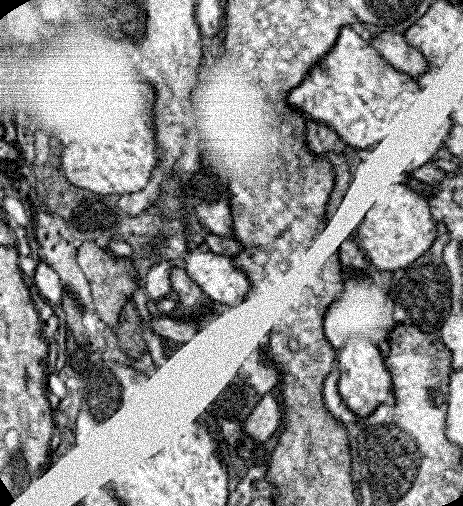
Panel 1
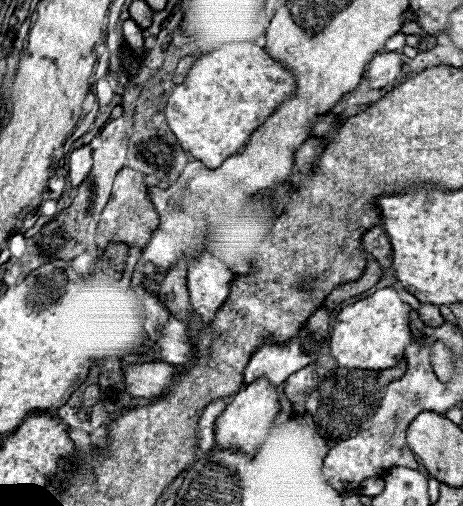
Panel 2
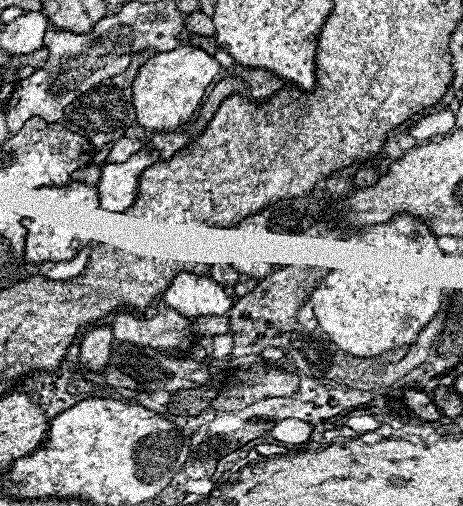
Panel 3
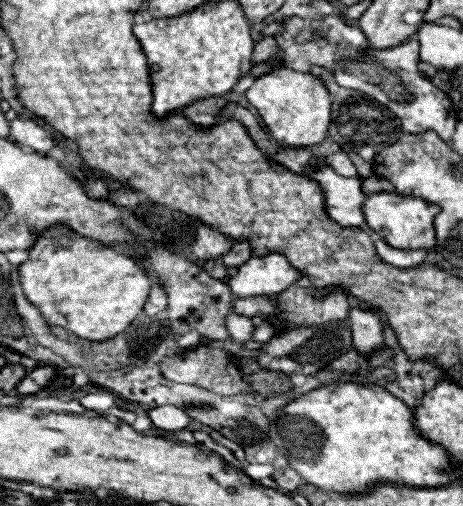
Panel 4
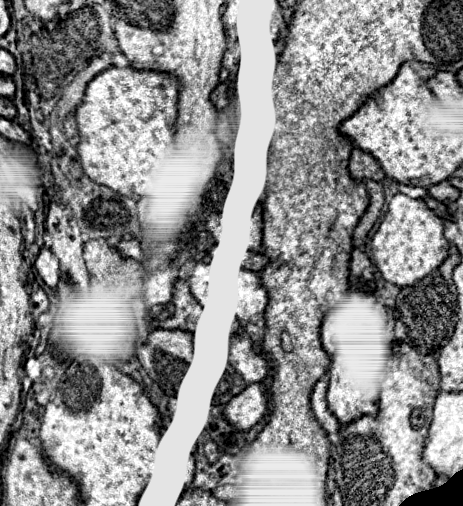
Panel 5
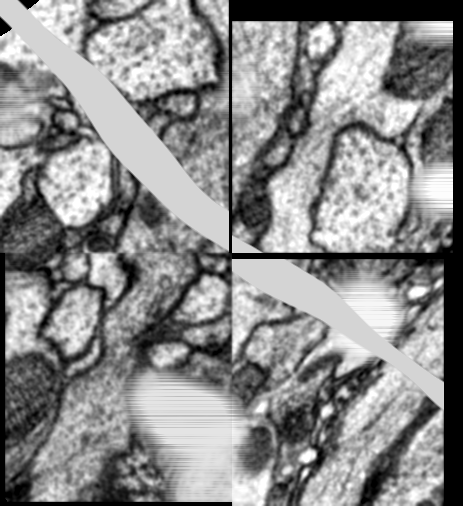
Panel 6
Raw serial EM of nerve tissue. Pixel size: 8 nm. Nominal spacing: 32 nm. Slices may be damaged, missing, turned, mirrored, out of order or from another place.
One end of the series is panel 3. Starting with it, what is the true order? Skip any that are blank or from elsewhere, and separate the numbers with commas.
3, 4, 1, 5, 2, 6

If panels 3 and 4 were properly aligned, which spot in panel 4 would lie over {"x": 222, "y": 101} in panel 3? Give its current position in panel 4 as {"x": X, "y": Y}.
{"x": 243, "y": 125}

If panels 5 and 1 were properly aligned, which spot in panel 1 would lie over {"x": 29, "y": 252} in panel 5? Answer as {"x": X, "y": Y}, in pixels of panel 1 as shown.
{"x": 26, "y": 268}

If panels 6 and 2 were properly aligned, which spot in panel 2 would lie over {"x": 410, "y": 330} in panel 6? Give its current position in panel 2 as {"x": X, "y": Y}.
{"x": 73, "y": 115}

